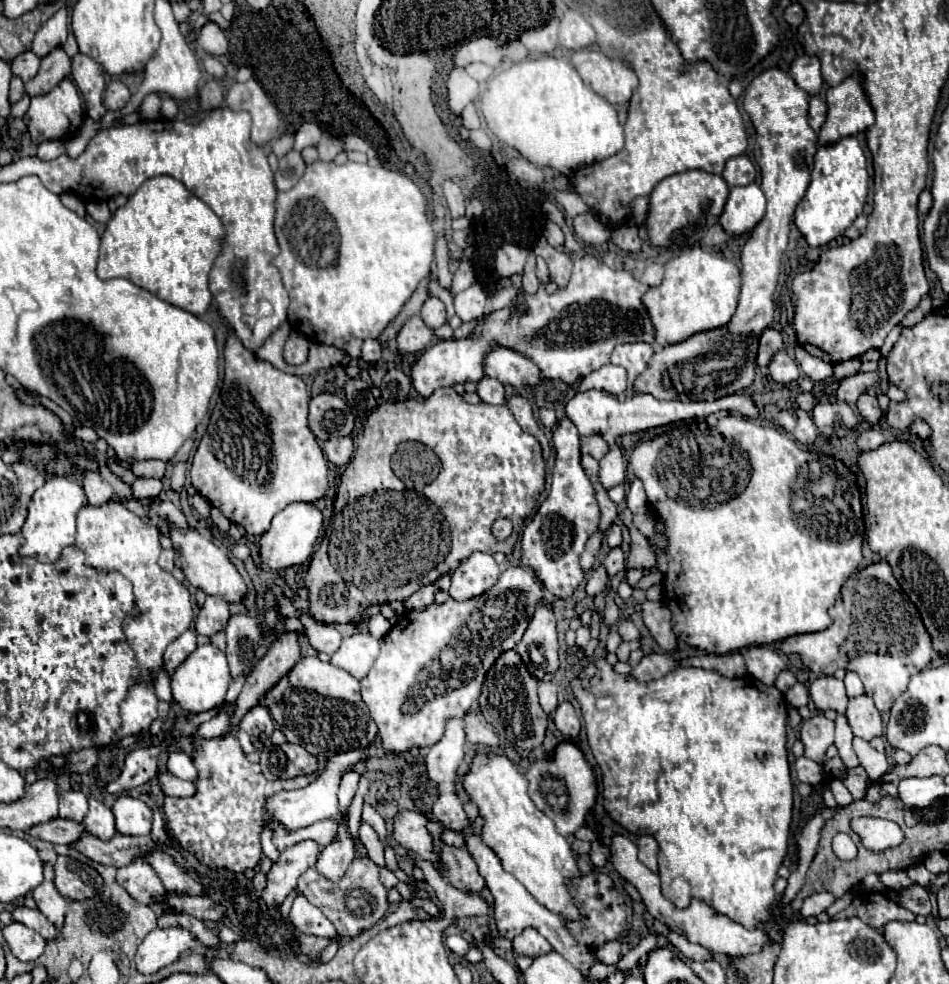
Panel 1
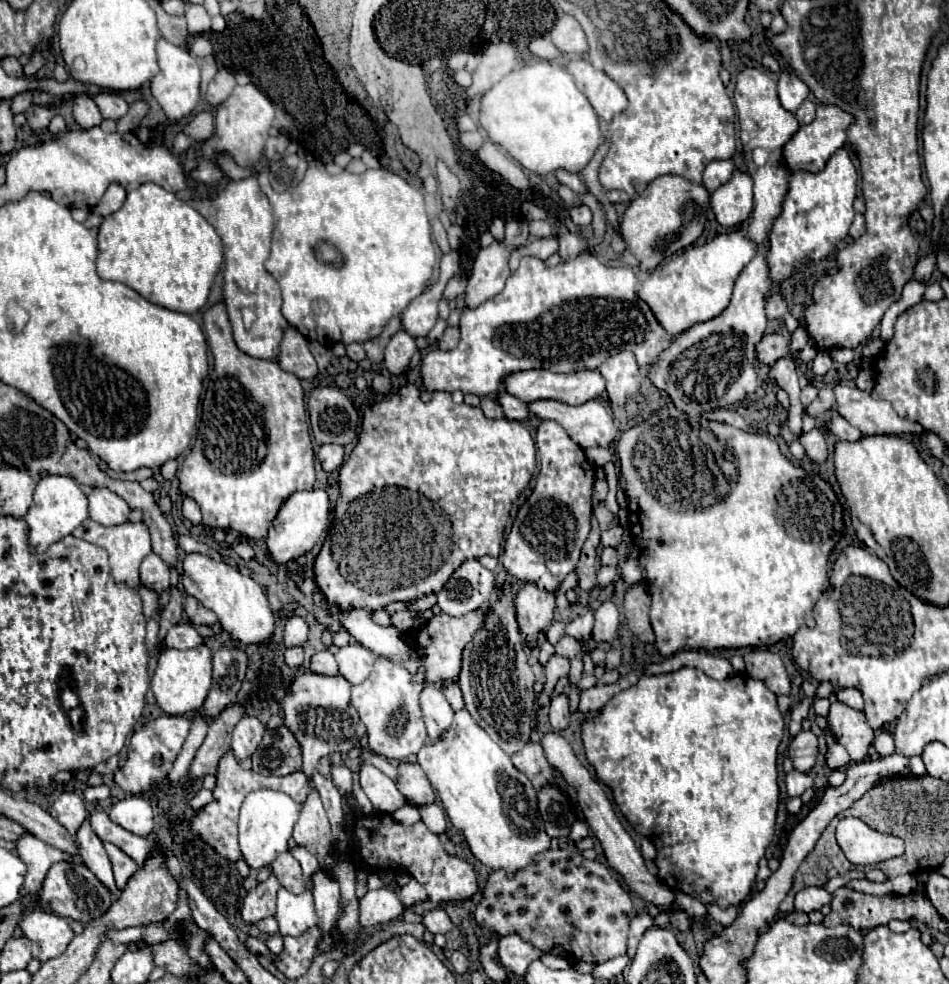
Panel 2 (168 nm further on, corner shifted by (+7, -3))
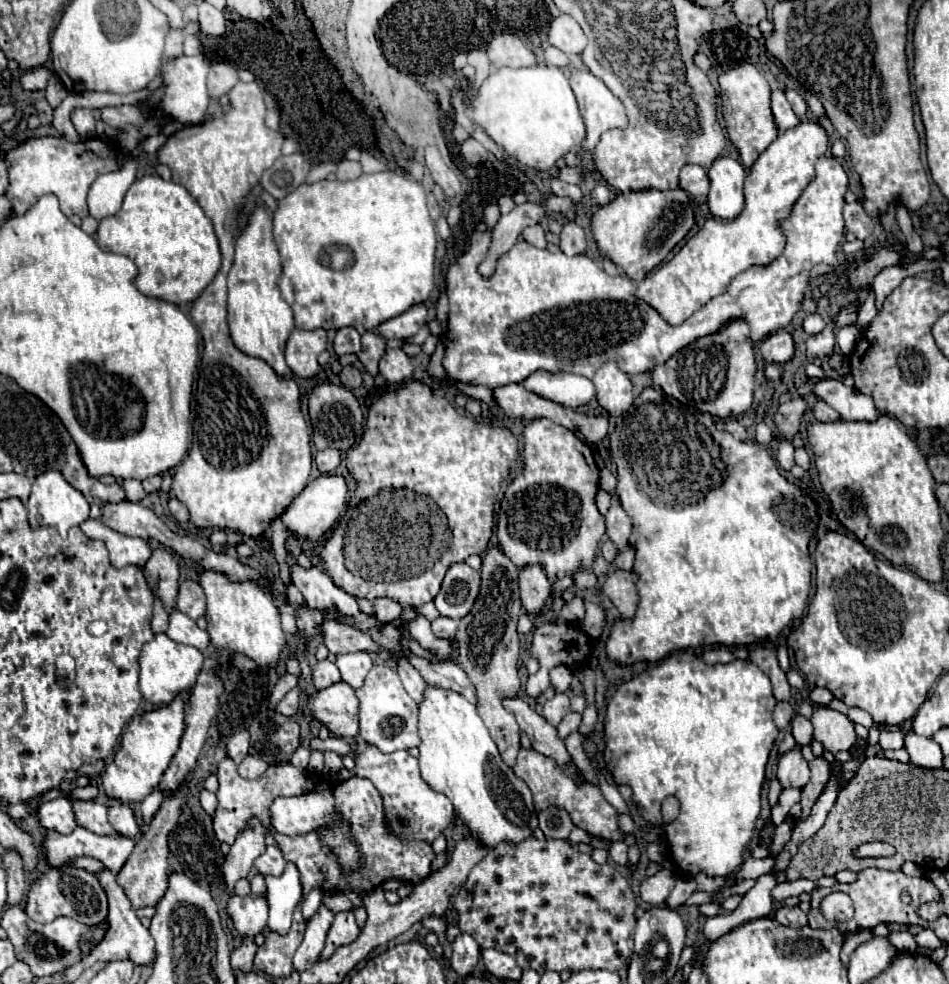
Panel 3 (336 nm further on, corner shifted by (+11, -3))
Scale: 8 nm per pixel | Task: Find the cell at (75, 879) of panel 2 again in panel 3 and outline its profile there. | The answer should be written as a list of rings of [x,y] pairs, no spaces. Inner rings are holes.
[[[49,868],[31,884],[25,912],[35,922],[51,922],[59,916],[69,916],[87,926],[95,926],[107,918],[107,896],[99,880],[87,870],[75,868],[75,872],[69,872],[67,868]]]

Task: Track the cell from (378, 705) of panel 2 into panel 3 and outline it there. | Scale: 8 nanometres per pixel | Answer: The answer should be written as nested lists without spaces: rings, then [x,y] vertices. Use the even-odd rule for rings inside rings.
[[[373,664],[363,686],[355,692],[355,696],[359,700],[359,722],[361,722],[359,736],[367,744],[379,748],[381,752],[395,752],[395,750],[407,750],[411,746],[419,746],[421,742],[417,732],[419,706],[405,692],[397,672],[391,670],[389,664]]]

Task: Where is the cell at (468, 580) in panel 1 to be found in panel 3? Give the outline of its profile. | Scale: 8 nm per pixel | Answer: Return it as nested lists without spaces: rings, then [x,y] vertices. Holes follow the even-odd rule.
[[[465,562],[453,564],[445,574],[439,594],[435,596],[435,606],[439,614],[455,620],[469,614],[479,594],[479,586],[481,586],[481,574],[477,570],[473,570]]]

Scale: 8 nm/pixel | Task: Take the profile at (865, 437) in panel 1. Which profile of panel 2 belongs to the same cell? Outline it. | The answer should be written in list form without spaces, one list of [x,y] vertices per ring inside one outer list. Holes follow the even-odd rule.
[[[833,416],[831,418],[831,422],[829,422],[829,432],[835,436],[835,438],[839,438],[839,440],[849,440],[849,442],[855,442],[855,440],[859,440],[863,434],[855,428],[855,426],[851,426],[843,416]]]

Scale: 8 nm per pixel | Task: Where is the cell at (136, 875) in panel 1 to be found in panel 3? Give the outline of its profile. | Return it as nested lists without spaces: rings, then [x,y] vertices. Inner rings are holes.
[[[81,826],[71,834],[49,832],[45,838],[45,856],[51,866],[69,864],[77,856],[91,856],[101,860],[113,874],[119,874],[127,862],[135,842],[125,836],[99,836]]]

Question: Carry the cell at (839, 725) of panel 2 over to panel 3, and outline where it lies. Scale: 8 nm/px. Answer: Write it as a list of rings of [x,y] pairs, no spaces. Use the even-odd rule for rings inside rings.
[[[817,706],[811,716],[811,724],[815,728],[813,738],[819,740],[829,752],[851,750],[857,742],[855,724],[849,716],[835,712],[829,706]]]

